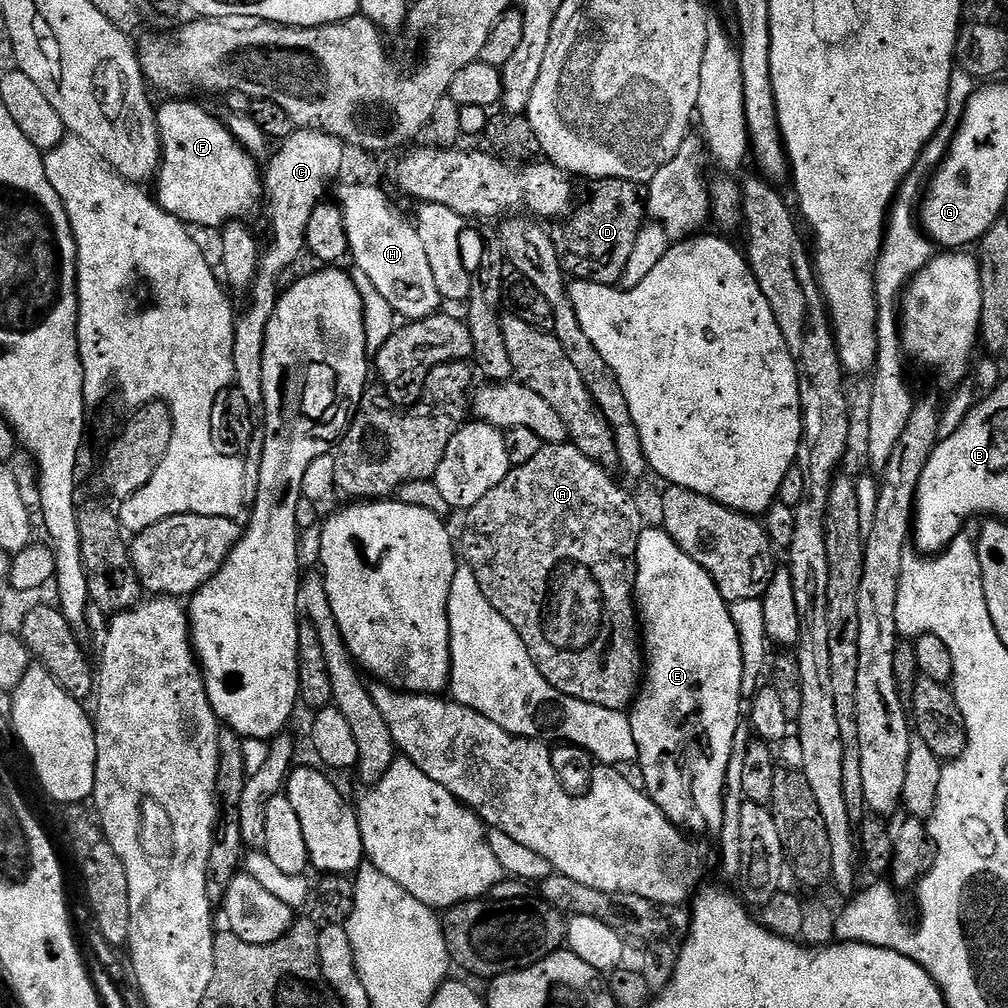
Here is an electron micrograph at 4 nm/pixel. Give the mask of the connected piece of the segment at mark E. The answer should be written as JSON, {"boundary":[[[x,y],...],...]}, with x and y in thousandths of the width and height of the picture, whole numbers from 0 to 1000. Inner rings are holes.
{"boundary":[[[651,522],[651,524],[640,523],[639,529],[633,534],[629,594],[633,608],[633,619],[637,624],[637,651],[641,656],[641,666],[637,671],[635,686],[625,703],[625,713],[629,724],[633,757],[635,763],[639,765],[639,782],[644,792],[659,805],[661,812],[665,812],[668,817],[678,819],[684,826],[691,825],[694,829],[713,830],[717,819],[718,773],[721,768],[721,760],[724,759],[729,725],[736,721],[734,697],[739,697],[740,694],[736,685],[738,661],[736,659],[736,637],[732,631],[732,621],[728,619],[723,596],[716,593],[716,589],[705,569],[696,562],[692,562],[692,558],[688,558],[688,554],[685,554],[685,550],[678,548],[673,542],[673,538],[669,538],[669,534],[665,534],[663,529],[655,522]]]}

